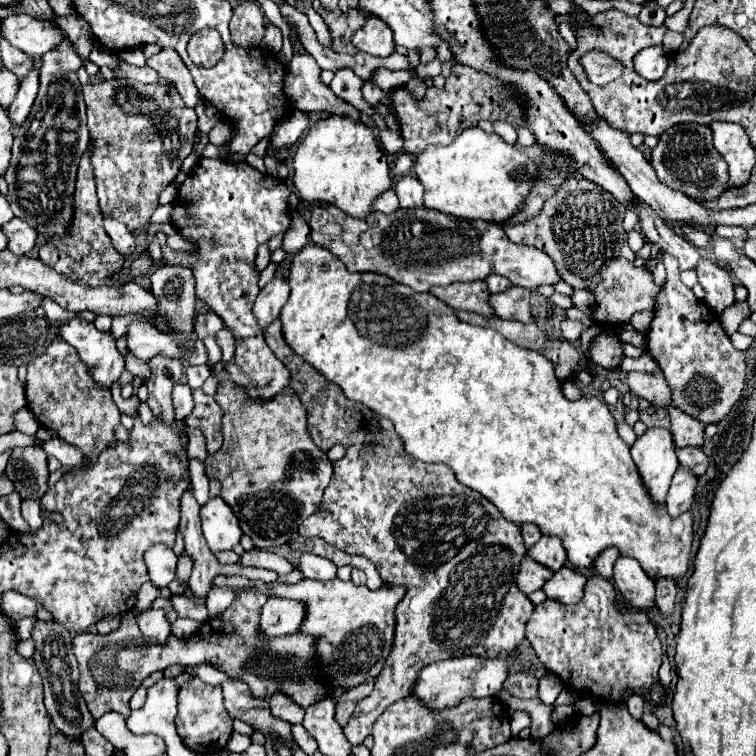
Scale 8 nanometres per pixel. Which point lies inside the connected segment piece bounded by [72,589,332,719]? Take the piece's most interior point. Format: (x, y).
(112, 667)

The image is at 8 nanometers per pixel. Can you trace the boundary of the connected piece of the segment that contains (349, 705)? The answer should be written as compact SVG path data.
M360 683L348 691L342 691L336 699L336 721L340 723L340 727L344 727L348 723L348 719L354 713L354 707L358 705L358 701L362 701L364 697L370 695L374 683Z

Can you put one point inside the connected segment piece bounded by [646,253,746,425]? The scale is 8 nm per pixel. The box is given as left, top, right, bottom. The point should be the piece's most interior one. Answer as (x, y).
(706, 373)

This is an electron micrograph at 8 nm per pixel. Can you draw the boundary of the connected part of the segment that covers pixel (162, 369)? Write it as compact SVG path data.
M156 355L148 361L150 367L150 379L146 383L148 387L148 407L156 417L162 417L166 421L172 419L172 387L182 381L184 367L178 359L168 359L164 355Z

